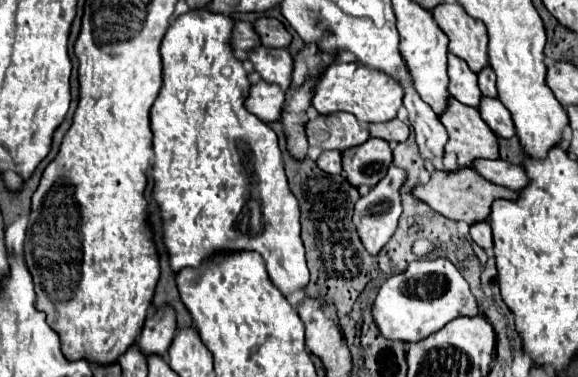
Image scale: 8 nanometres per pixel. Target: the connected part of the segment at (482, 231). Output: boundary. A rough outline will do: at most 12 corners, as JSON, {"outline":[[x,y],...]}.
{"outline":[[488,220],[470,226],[472,240],[488,248],[492,230]]}

